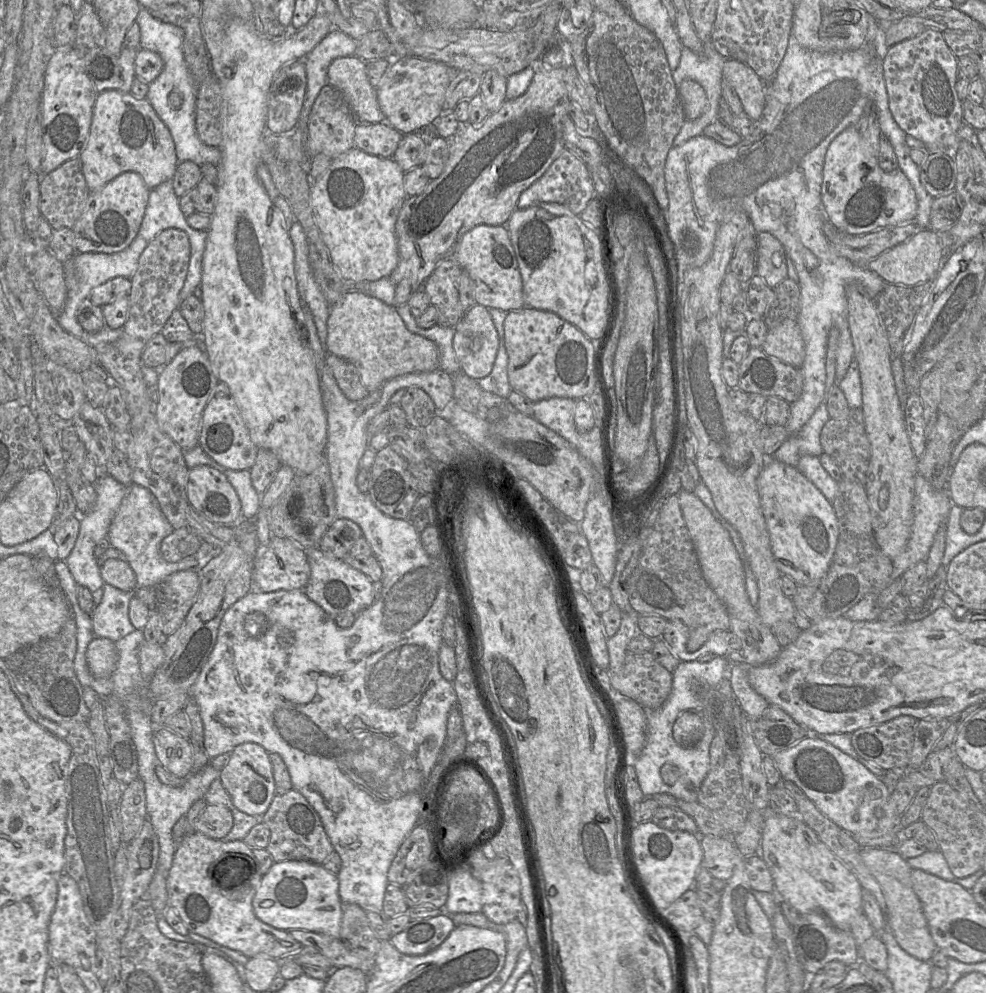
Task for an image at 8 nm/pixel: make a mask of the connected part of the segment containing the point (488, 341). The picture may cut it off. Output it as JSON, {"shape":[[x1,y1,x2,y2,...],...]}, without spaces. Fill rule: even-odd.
{"shape":[[475,304,455,326,453,348,461,371,479,380,492,371,499,336,487,307]]}

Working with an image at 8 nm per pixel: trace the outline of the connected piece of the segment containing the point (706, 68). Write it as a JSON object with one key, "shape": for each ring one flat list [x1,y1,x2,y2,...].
{"shape":[[712,41,703,42,703,50,701,52,693,52,687,48,683,48,680,63,676,70,672,72,672,77,677,87,683,80,694,80,701,84,706,92,708,103,704,113,695,120,686,120,676,135,673,146,681,146,689,139,694,138,703,133,703,130,710,123,719,118,720,101,722,98,722,69,725,58,721,56,712,44]]}

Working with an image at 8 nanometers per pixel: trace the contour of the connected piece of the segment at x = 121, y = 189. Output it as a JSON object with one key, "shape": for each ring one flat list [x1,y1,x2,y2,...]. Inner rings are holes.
{"shape":[[127,171,90,192,81,215,72,227,76,252,114,253,126,248,139,230,149,191,138,173]]}

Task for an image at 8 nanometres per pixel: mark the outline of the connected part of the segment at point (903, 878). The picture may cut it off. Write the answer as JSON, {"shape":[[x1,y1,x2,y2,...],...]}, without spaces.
{"shape":[[862,848,861,856,883,890,887,906,887,927,897,943,915,958,930,962,938,947,930,933,921,901,913,889,911,879,913,868,896,849]]}

